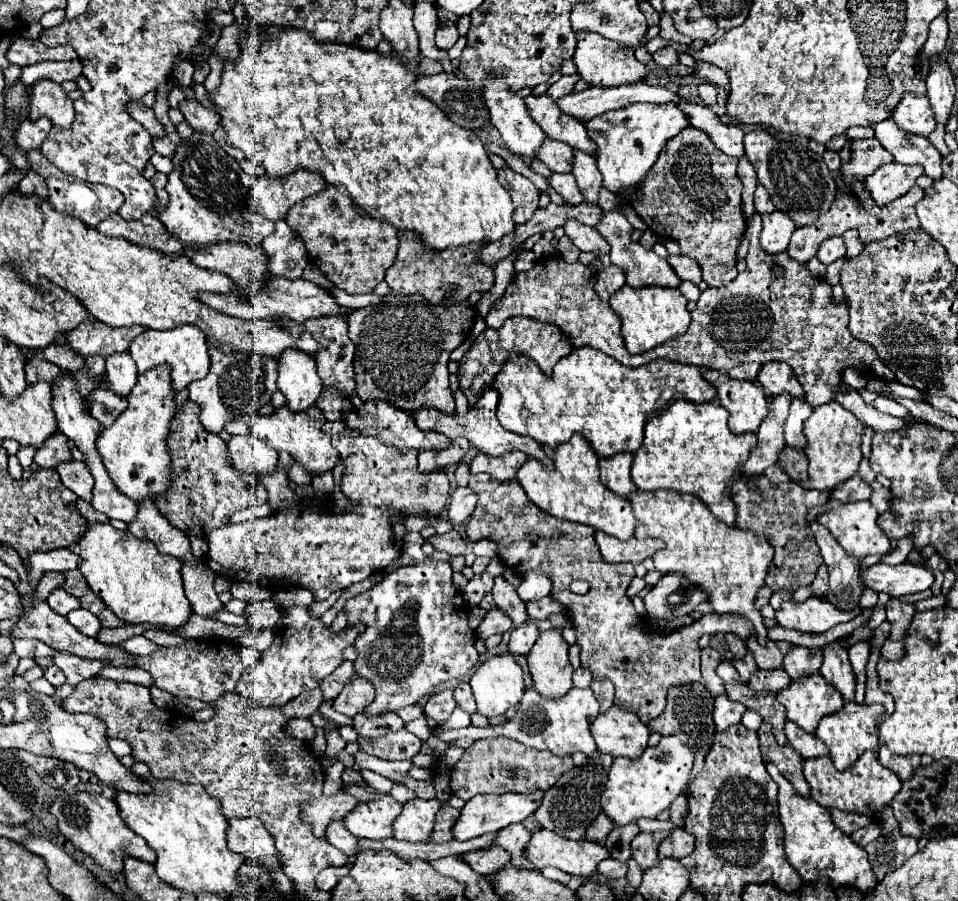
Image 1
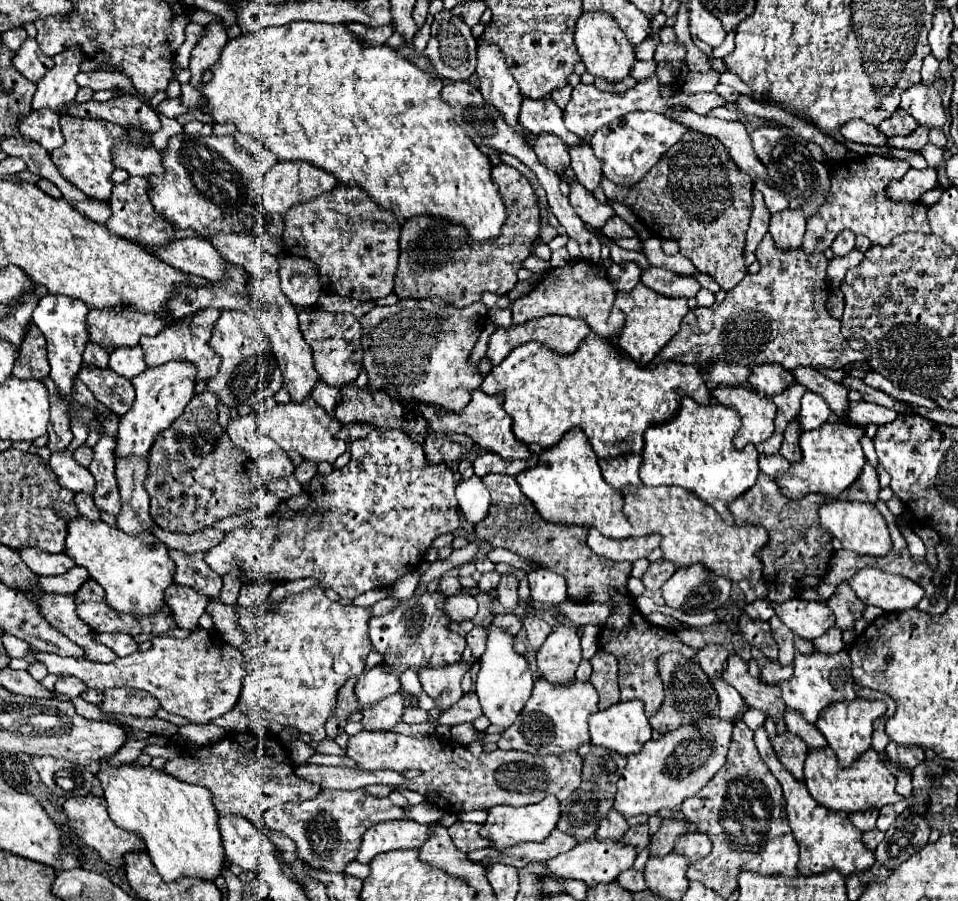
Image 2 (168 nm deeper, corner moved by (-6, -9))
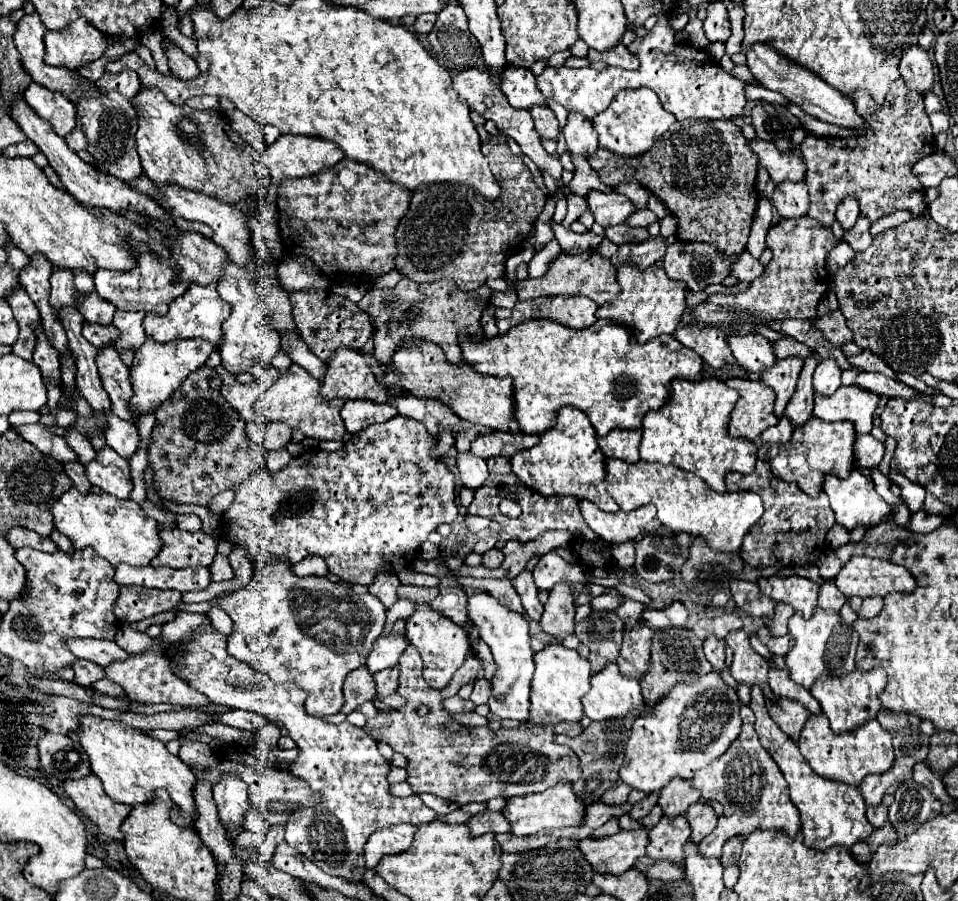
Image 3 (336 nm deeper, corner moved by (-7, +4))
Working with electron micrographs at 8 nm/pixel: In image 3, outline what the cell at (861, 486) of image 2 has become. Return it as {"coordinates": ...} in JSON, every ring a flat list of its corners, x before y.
{"coordinates":[[858,434,854,442,854,458,860,468,868,470,872,466,878,466,884,456,884,442,876,440,870,434]]}

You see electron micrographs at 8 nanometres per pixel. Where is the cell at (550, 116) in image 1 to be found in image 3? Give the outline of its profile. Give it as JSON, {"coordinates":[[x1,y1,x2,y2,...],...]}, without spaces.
{"coordinates":[[506,66,504,74,500,74,500,90,506,94,508,102,518,110,546,106,546,98,536,88,536,76,530,70]]}

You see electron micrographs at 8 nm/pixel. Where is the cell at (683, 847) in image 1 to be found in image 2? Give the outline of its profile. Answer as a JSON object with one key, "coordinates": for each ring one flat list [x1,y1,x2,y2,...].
{"coordinates":[[685,833,675,841,673,851,685,855,689,863,695,863,697,859,703,859,711,851,711,841,703,833]]}

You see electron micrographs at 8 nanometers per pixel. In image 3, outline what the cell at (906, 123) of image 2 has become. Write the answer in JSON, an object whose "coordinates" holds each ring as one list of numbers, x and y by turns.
{"coordinates":[[898,78,892,82,890,92,880,106,876,106,876,102,872,102,864,90,844,96,854,102,856,112,864,118,864,126,858,128,860,134,848,138,820,138,808,134,800,144,802,158,808,164,808,216,816,218,824,226,830,226,836,206,844,196,856,196,862,216,866,216,870,222,896,210,910,210,914,216,922,216,926,212,924,188,920,186,916,174,912,174,912,166,920,158,936,152,936,140,928,114,924,112,922,94,908,90,904,78]]}

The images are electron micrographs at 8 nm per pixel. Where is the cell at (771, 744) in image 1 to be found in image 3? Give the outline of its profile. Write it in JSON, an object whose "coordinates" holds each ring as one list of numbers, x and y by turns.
{"coordinates":[[778,698,768,712,772,720,782,728,782,732,786,732,792,740,800,738,802,726,810,716,806,706,800,706,800,702,792,702,788,698]]}

